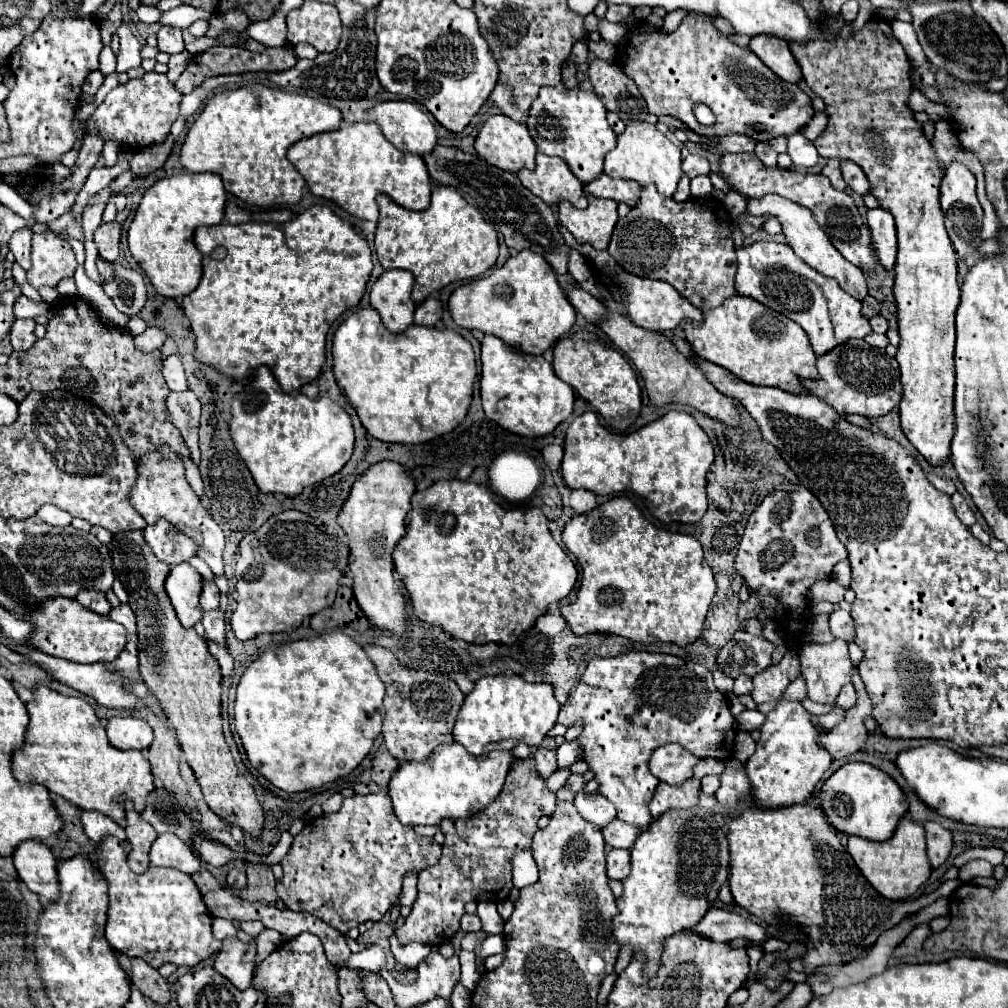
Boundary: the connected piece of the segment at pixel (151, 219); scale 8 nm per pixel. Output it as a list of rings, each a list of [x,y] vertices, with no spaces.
[[[183,170],[175,176],[157,180],[145,194],[129,226],[127,242],[135,262],[149,276],[161,296],[179,298],[193,292],[201,280],[203,264],[195,248],[193,232],[199,226],[213,226],[223,220],[225,188],[217,174],[189,174]]]

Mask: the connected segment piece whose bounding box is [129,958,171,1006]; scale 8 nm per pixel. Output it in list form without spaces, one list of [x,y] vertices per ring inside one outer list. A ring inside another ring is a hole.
[[[131,958],[131,970],[129,970],[129,978],[131,982],[139,988],[139,992],[147,998],[151,998],[153,1002],[165,1006],[171,1000],[169,994],[169,984],[167,980],[149,964],[145,964],[145,960],[141,958]]]

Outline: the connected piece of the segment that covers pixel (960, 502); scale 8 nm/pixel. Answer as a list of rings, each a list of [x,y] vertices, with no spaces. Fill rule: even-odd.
[[[955,492],[955,494],[951,496],[951,500],[953,500],[953,508],[955,508],[959,520],[961,520],[965,526],[973,526],[973,524],[975,524],[975,512],[969,508],[967,500],[965,500],[959,492]]]

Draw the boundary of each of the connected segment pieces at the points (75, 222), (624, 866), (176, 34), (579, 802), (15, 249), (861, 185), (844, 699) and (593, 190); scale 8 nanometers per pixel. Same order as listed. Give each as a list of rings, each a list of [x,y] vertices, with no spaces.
[[[67,212],[67,214],[63,214],[61,218],[57,218],[55,222],[51,222],[51,226],[53,226],[53,228],[57,228],[57,230],[65,230],[65,232],[67,232],[67,234],[71,234],[73,238],[77,238],[77,240],[81,240],[81,242],[85,242],[81,220],[83,220],[81,216],[73,216],[71,212]]]
[[[609,850],[607,852],[607,876],[613,880],[623,880],[631,870],[629,850]]]
[[[161,26],[157,32],[159,38],[159,50],[161,52],[169,52],[169,54],[179,54],[185,50],[183,44],[183,36],[181,36],[181,28],[175,26]]]
[[[579,792],[575,796],[575,808],[587,822],[595,824],[597,828],[605,828],[609,822],[613,822],[613,818],[617,818],[613,804],[609,804],[609,800],[605,800],[605,796],[601,796],[599,792],[595,794]]]
[[[19,228],[17,232],[13,232],[11,240],[9,240],[9,250],[15,254],[15,262],[21,264],[23,270],[29,270],[31,264],[31,228]]]
[[[849,160],[841,162],[841,172],[843,172],[843,178],[845,178],[847,186],[849,186],[853,192],[857,192],[857,194],[861,194],[861,196],[871,192],[871,184],[869,184],[865,172],[863,172],[855,162],[849,162]]]
[[[853,684],[845,685],[836,699],[836,705],[845,709],[846,711],[849,710],[849,706],[853,706],[855,704],[855,688],[853,688]]]
[[[601,174],[599,178],[585,184],[583,190],[593,196],[611,198],[615,202],[625,202],[627,206],[633,206],[637,202],[641,186],[633,180],[621,180],[621,178],[611,178],[607,174]]]

